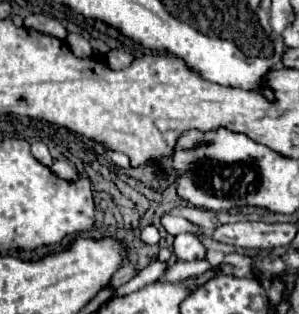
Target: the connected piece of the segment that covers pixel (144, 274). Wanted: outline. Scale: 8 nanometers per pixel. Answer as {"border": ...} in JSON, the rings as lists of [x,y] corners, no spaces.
{"border":[[[156,260],[155,262],[151,263],[148,267],[139,271],[137,275],[132,278],[129,282],[118,287],[115,290],[115,293],[112,298],[125,296],[127,294],[139,290],[140,288],[148,284],[157,281],[158,279],[161,279],[164,275],[164,272],[166,272],[166,268],[168,268],[167,263]]]}

